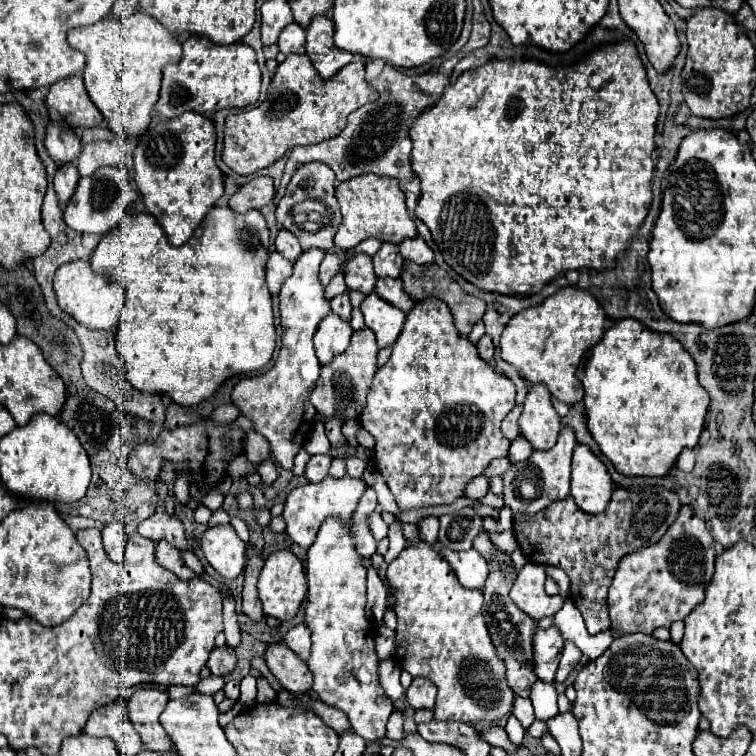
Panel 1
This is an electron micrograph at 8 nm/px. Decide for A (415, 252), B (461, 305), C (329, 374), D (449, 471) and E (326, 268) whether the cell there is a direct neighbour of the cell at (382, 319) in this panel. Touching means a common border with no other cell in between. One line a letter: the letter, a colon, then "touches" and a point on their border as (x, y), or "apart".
A: apart
B: apart
C: touches (374, 336)
D: touches (401, 328)
E: apart

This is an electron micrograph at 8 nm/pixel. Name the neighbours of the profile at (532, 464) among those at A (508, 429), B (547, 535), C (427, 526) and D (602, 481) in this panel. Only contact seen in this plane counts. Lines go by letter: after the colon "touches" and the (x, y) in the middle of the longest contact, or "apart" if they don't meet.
A: apart
B: touches (543, 508)
C: apart
D: touches (571, 469)

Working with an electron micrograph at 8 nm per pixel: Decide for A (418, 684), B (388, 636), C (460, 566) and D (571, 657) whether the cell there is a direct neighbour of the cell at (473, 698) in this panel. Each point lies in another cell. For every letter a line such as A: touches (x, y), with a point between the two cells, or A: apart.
A: touches (434, 686)
B: touches (396, 644)
C: touches (453, 570)
D: apart

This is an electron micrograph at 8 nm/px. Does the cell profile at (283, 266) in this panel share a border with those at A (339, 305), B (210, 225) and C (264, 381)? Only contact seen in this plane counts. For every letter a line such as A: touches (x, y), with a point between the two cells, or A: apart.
A: apart
B: touches (265, 276)
C: touches (286, 279)

